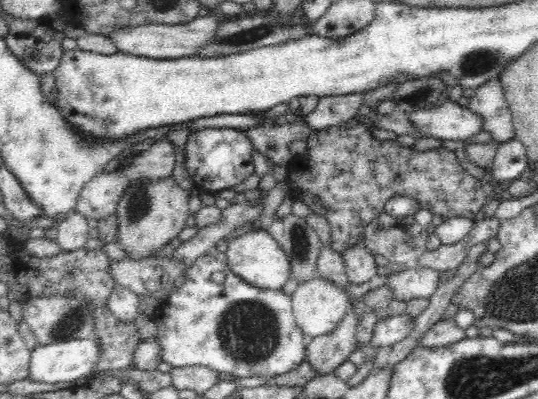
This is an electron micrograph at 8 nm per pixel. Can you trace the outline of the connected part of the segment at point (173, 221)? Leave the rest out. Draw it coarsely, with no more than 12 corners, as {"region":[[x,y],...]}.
{"region":[[172,175],[129,183],[116,207],[119,244],[154,256],[190,224]]}

